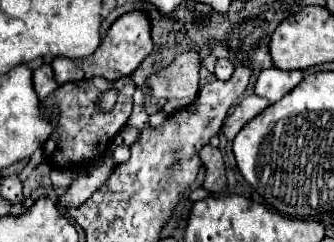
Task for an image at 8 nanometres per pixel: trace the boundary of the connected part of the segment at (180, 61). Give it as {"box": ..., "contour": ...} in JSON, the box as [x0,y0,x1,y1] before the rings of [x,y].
{"box":[149,50,203,98],"contour":[[[197,50],[179,54],[167,68],[149,78],[155,98],[193,98],[199,92],[199,70],[203,60]]]}

